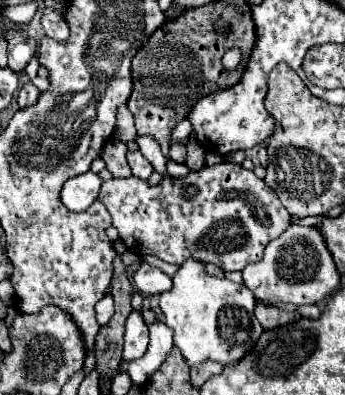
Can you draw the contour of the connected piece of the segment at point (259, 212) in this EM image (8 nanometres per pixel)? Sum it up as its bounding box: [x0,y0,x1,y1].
[98,160,290,272]

